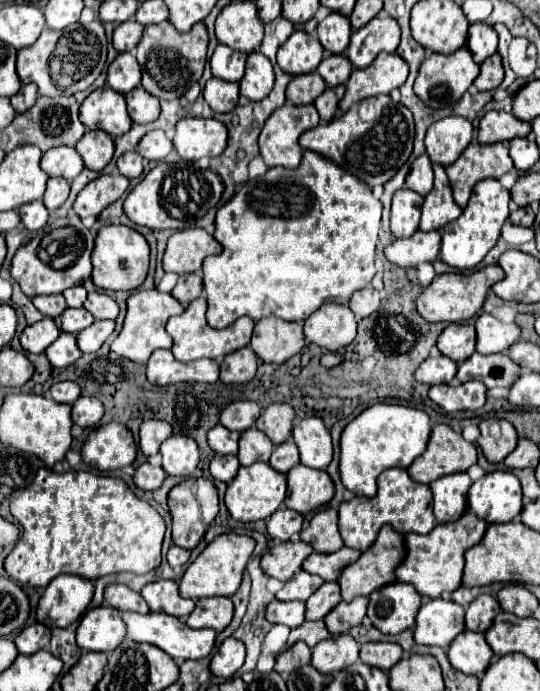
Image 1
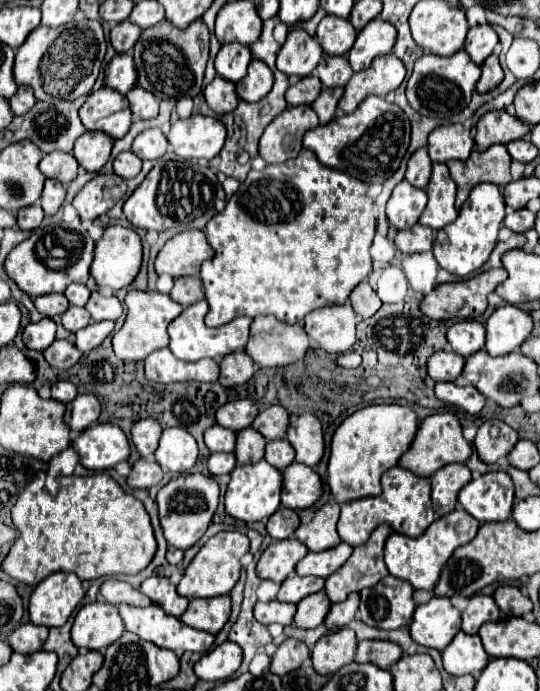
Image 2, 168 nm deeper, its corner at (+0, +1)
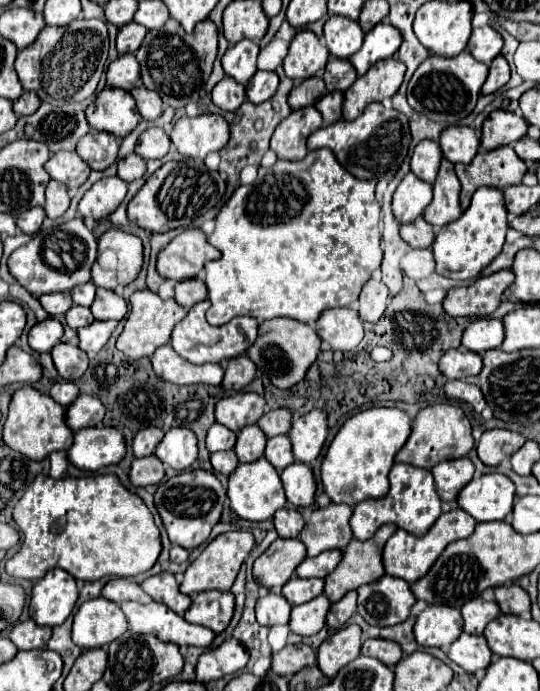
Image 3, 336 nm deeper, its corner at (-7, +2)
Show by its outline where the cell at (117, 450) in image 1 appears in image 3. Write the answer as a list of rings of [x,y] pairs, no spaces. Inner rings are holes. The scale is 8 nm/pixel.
[[[88,427],[74,433],[74,443],[66,453],[74,467],[98,471],[118,463],[126,453],[126,443],[122,433],[114,427]]]

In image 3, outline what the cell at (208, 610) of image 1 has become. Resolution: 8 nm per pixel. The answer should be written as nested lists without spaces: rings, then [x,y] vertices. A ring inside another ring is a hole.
[[[202,591],[194,597],[184,617],[190,623],[208,627],[214,633],[222,633],[228,627],[232,613],[234,613],[232,591]]]

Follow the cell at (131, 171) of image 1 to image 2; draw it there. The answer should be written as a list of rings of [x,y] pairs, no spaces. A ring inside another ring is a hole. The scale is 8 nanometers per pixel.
[[[121,152],[113,162],[115,174],[123,180],[135,178],[141,172],[141,158],[137,158],[133,152]]]

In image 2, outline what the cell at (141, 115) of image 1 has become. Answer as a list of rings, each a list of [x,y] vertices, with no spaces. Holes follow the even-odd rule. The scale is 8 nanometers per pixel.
[[[135,86],[133,90],[129,90],[127,100],[131,104],[133,116],[139,120],[155,118],[159,112],[159,100],[153,98],[153,94],[149,94],[147,90],[141,90],[141,86]]]

